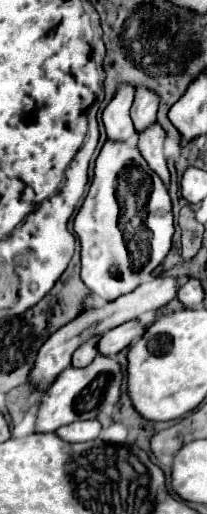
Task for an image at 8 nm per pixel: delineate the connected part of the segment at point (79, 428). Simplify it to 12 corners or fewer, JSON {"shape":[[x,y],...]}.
{"shape":[[98,420],[72,422],[56,430],[66,442],[88,442],[98,438]]}

